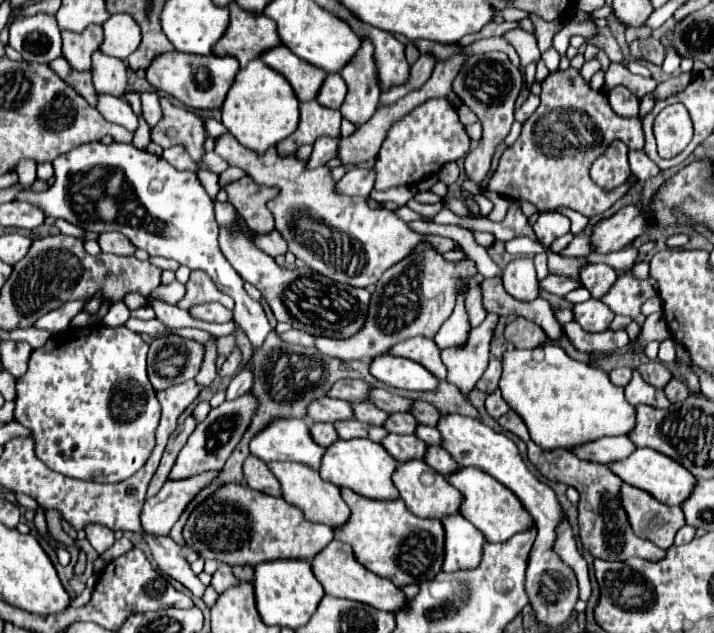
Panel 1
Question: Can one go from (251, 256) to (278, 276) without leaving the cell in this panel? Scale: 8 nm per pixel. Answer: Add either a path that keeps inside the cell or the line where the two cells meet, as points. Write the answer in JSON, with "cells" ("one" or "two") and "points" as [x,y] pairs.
{"cells":"one","points":[[265,267]]}

